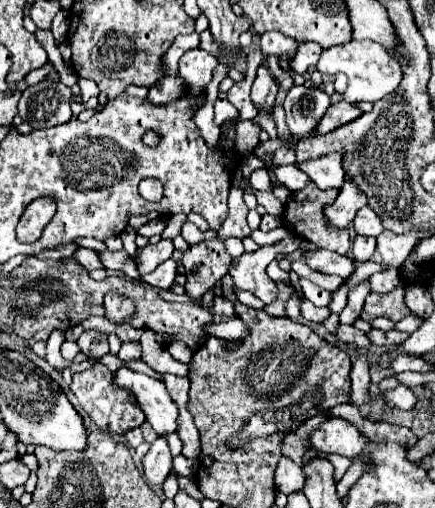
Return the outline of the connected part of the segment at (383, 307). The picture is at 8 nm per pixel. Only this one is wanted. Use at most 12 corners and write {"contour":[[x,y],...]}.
{"contour":[[403,287],[387,295],[369,293],[361,319],[399,321],[411,311],[403,303]]}

